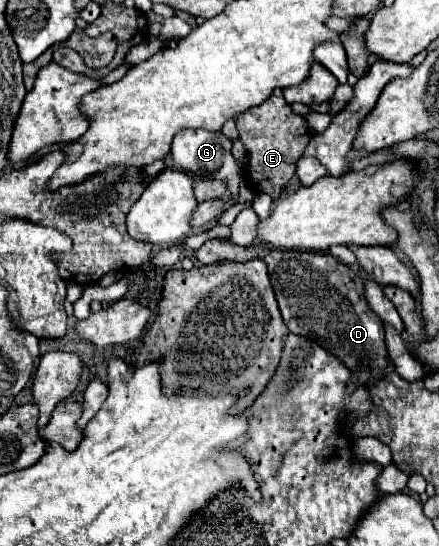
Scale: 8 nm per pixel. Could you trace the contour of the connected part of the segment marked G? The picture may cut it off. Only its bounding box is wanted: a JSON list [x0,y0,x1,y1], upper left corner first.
[171,130,241,194]

